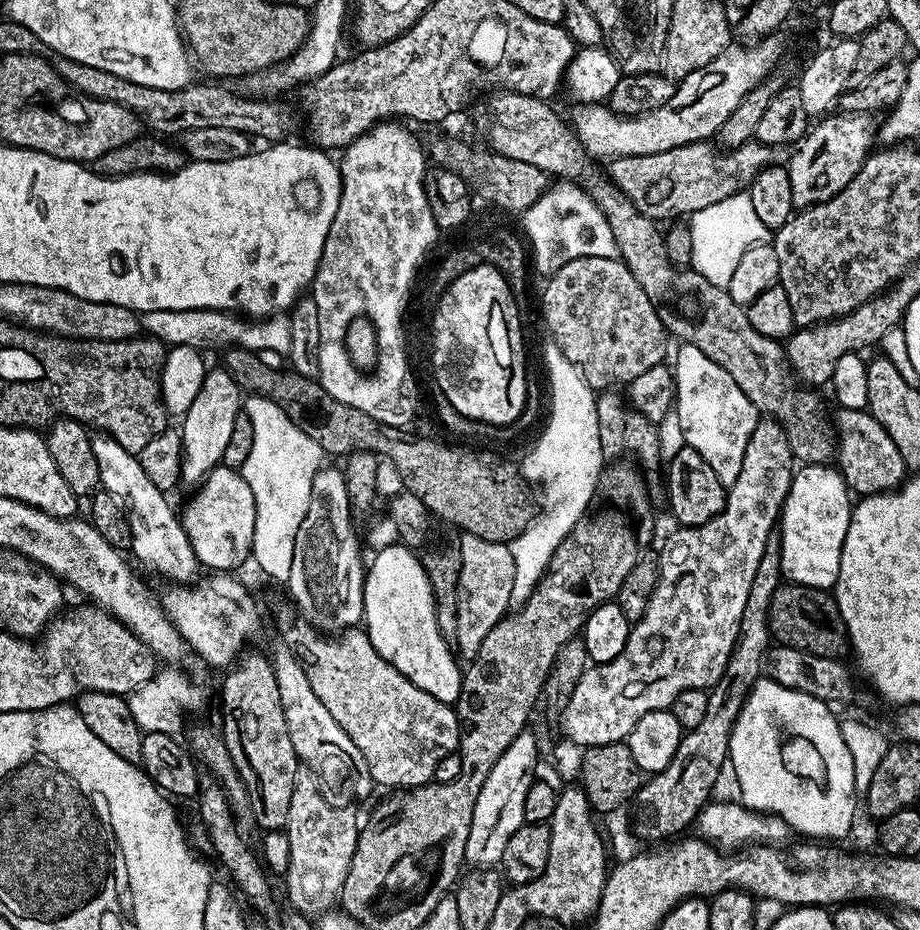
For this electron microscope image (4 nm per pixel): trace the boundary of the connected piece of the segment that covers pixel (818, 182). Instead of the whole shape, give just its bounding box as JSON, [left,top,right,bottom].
[786,111,878,210]

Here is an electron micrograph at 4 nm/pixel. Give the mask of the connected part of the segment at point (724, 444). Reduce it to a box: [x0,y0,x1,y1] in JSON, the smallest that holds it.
[674,343,758,486]

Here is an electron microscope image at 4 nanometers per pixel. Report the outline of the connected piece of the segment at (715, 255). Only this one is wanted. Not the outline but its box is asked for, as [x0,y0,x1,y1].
[690,191,769,288]

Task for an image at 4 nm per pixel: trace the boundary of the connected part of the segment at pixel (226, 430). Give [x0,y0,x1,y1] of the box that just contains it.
[180,367,242,486]

